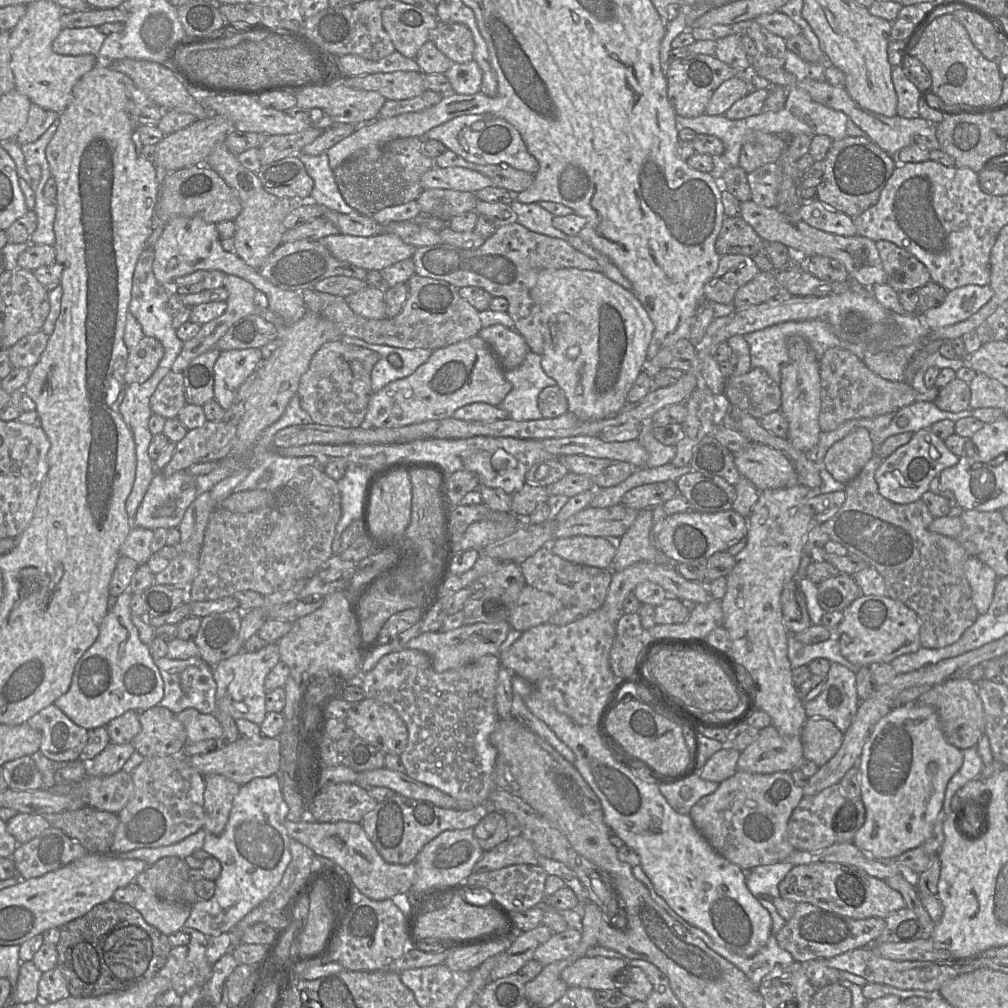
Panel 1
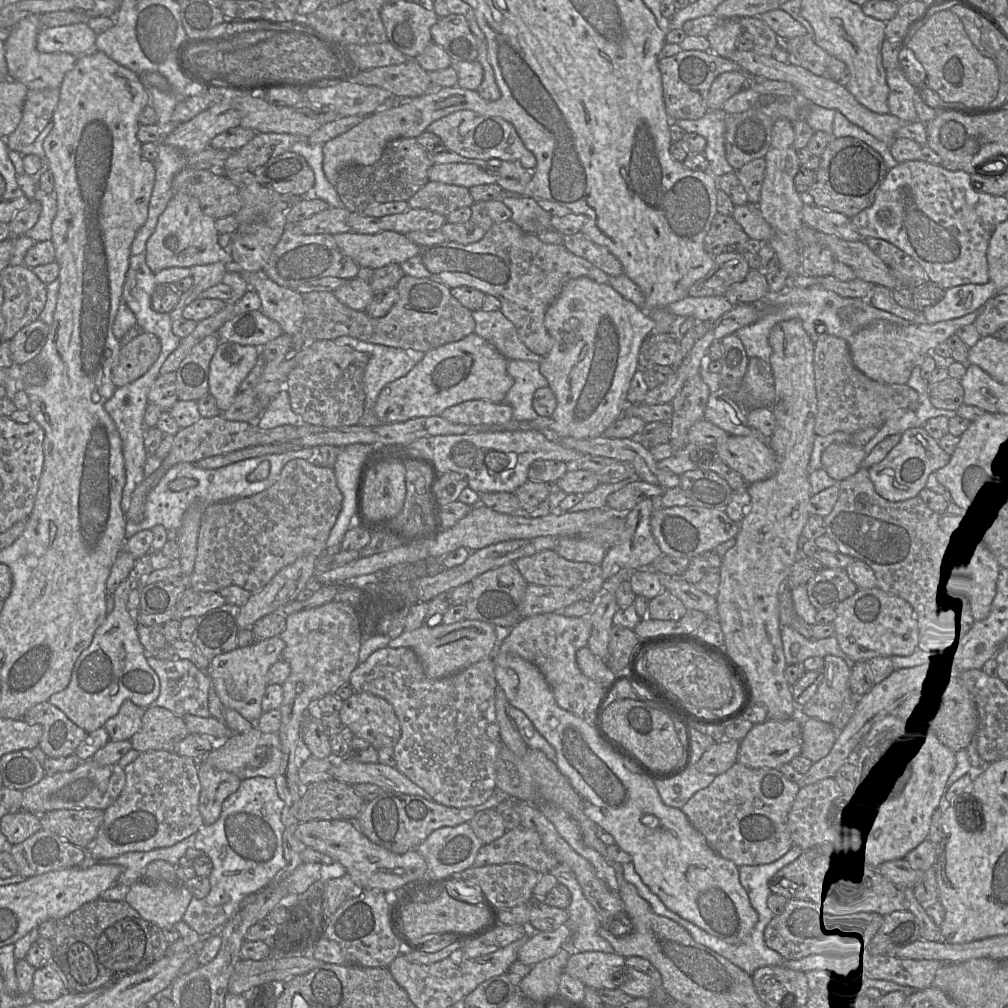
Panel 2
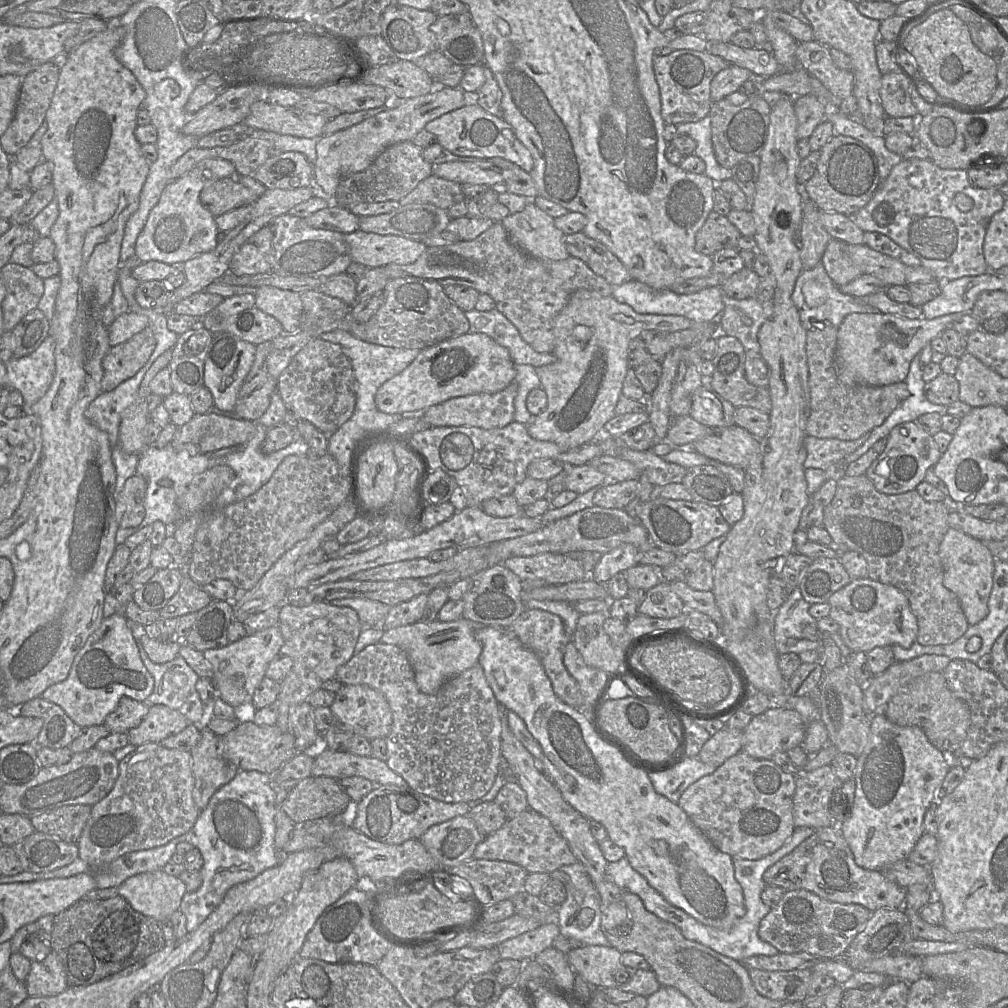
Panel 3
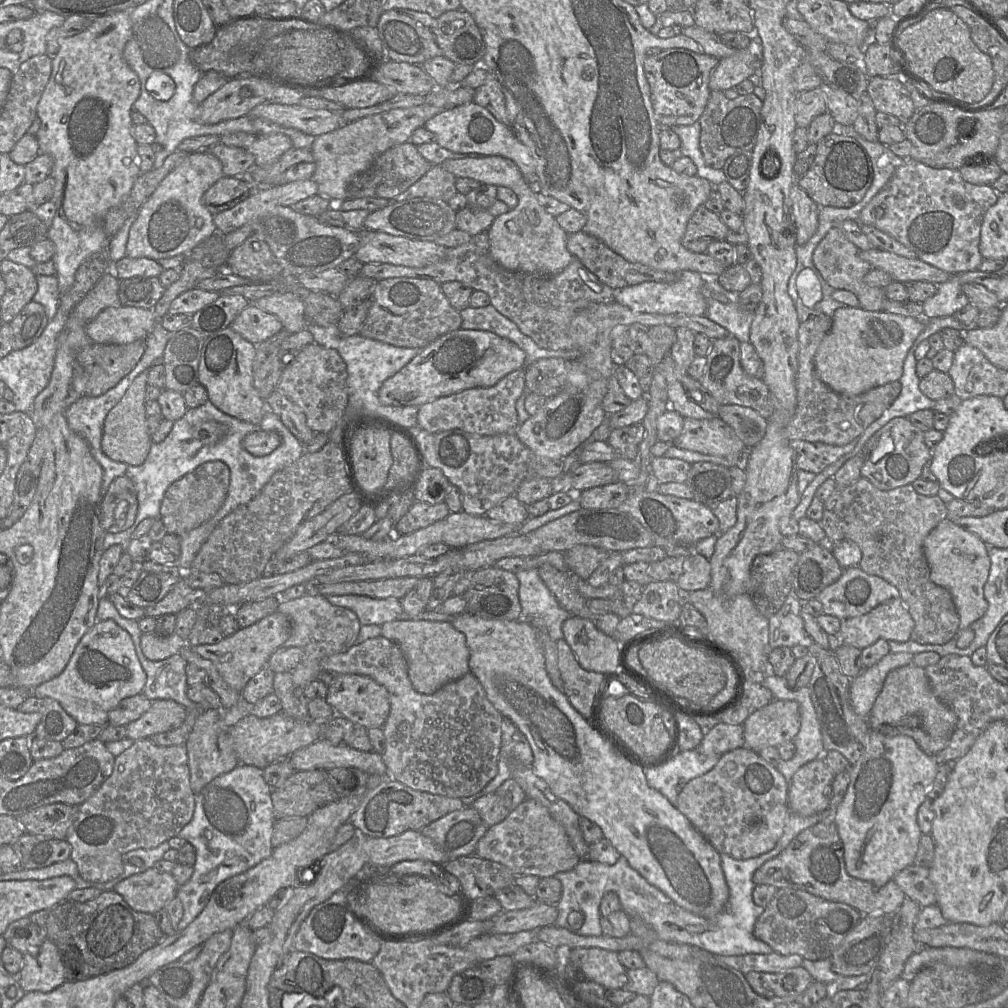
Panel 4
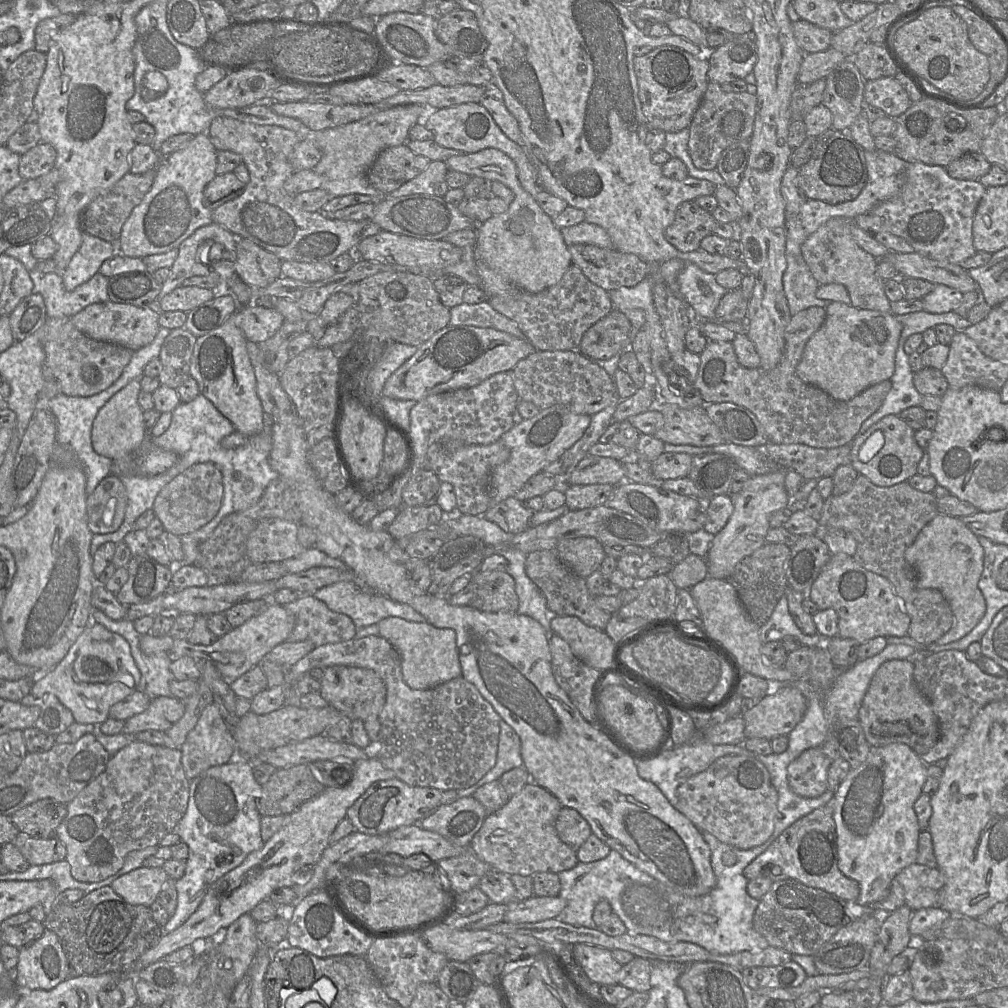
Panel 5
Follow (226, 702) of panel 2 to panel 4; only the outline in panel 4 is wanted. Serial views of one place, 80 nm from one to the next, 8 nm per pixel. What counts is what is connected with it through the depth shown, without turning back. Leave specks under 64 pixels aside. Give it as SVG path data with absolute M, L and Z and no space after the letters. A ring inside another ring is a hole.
M279 611L264 617L251 626L240 628L235 634L216 644L191 646L192 650L213 662L224 681L239 694L247 682L267 666L270 656L291 635L290 620Z

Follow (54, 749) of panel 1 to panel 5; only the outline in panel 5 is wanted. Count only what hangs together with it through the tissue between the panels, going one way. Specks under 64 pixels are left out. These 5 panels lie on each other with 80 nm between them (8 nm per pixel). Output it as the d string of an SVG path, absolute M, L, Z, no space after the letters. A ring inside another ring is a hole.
M45 693L40 697L29 694L20 703L40 707L40 715L34 727L45 733L57 735L75 722L72 712L54 694Z

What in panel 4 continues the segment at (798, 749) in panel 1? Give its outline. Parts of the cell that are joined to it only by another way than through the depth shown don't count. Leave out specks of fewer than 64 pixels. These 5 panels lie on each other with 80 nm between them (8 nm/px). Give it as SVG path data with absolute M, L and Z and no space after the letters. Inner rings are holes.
M773 699L766 706L752 711L745 720L744 747L758 752L766 746L778 747L793 741L800 723L800 706L796 701Z

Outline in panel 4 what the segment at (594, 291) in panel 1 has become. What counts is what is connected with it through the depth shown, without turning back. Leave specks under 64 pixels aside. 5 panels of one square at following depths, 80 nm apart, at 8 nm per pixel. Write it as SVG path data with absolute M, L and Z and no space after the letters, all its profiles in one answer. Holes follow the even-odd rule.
M615 301L608 304L589 304L574 316L569 327L572 349L582 353L580 361L589 375L589 383L581 390L577 390L575 387L566 387L556 396L547 399L538 413L519 424L514 431L518 439L532 452L532 462L529 463L527 478L536 477L537 465L550 460L564 459L585 442L607 417L602 407L602 401L607 392L609 380L614 375L616 368L612 359L611 332L615 326L633 324L645 327L668 326L673 329L685 327L693 331L694 334L705 334L712 341L730 336L725 328L706 316L636 313Z

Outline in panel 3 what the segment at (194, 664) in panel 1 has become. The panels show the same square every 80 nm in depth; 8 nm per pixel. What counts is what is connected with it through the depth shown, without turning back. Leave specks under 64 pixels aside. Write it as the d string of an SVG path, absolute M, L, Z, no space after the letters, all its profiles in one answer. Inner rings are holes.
M129 621L129 624L131 626L134 639L138 645L141 659L147 670L154 678L154 689L147 698L146 703L150 707L155 704L164 704L174 710L179 711L188 719L189 723L195 724L200 731L201 724L203 724L204 720L207 719L207 716L210 714L207 712L206 706L201 701L199 693L196 690L196 683L199 679L198 674L180 655L166 663L158 664L153 662L148 657L141 642L144 626L131 621Z

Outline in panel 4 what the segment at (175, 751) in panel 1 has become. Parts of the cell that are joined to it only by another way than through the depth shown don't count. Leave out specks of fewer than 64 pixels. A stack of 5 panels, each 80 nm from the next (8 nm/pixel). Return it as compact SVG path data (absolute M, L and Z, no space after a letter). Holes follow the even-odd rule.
M154 700L146 713L126 726L127 737L149 739L154 734L179 728L186 715L186 708L174 700Z

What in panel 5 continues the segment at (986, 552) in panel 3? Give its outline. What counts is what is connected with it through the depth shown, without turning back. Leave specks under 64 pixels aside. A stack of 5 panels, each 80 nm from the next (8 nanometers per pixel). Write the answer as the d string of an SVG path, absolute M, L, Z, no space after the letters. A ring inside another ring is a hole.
M939 513L906 549L905 558L916 571L918 587L941 591L953 611L953 626L935 643L948 644L967 635L986 612L986 601L978 587L984 565L984 549L978 537L960 518Z

